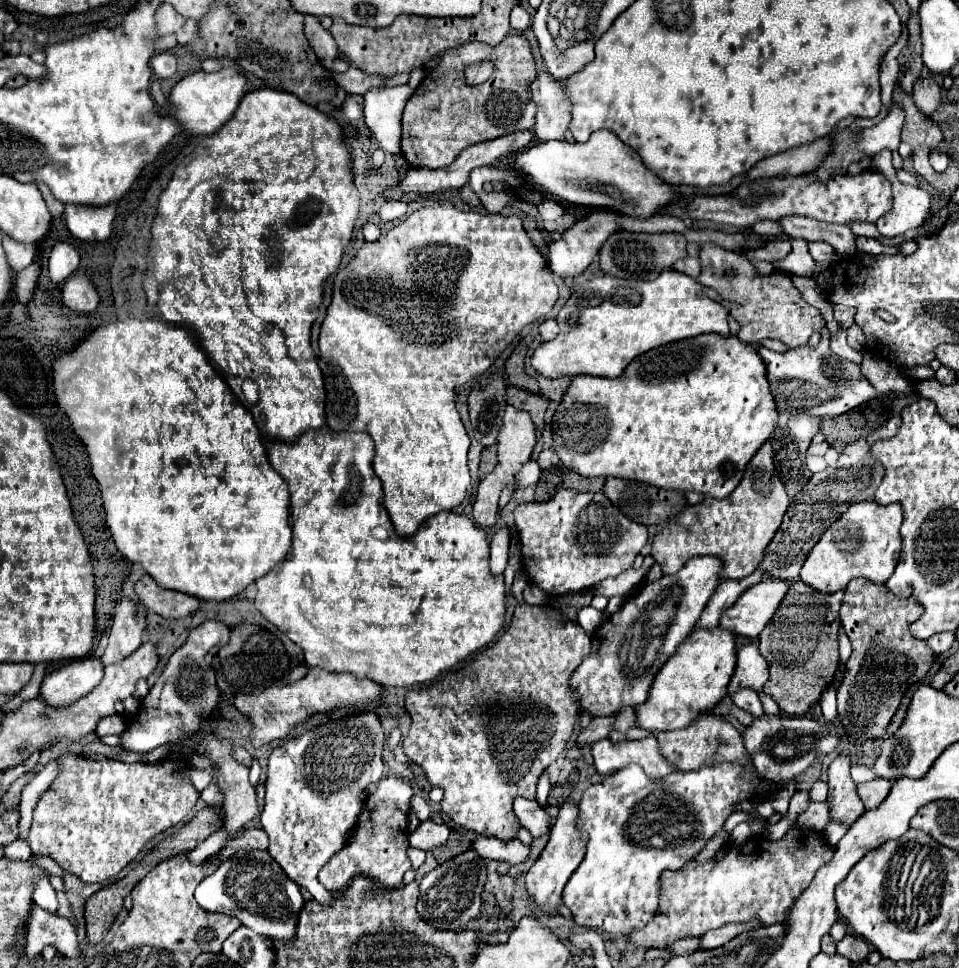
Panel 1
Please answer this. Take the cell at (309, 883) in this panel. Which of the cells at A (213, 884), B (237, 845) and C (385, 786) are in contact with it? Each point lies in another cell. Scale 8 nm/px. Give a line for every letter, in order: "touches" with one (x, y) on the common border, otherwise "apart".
A: touches (282, 869)
B: touches (267, 837)
C: touches (322, 867)

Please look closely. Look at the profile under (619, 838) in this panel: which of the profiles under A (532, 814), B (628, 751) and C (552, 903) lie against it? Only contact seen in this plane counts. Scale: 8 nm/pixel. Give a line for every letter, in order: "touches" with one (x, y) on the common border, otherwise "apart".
A: apart
B: touches (643, 771)
C: touches (584, 855)

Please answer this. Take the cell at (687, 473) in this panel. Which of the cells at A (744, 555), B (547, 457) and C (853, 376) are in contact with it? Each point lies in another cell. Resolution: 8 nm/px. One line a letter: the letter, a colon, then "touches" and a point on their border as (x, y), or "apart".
A: touches (741, 478)
B: touches (557, 454)
C: touches (768, 379)

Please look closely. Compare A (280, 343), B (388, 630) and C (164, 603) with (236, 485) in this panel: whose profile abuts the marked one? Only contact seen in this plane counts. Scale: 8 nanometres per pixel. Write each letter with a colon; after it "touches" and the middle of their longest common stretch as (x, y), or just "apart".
A: touches (215, 369)
B: touches (289, 509)
C: touches (172, 589)

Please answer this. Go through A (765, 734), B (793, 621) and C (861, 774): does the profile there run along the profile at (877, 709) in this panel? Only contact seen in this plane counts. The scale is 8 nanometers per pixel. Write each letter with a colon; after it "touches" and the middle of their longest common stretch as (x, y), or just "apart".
A: touches (841, 726)
B: touches (839, 610)
C: apart

